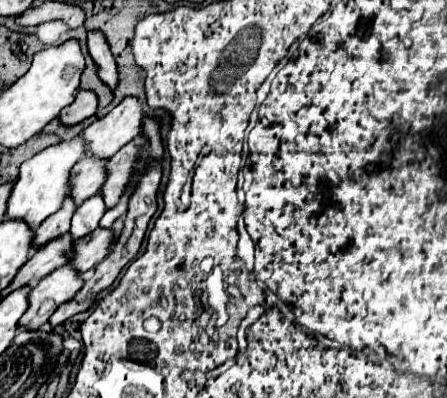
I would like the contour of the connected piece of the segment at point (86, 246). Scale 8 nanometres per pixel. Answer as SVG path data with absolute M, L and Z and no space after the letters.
M96 229L84 239L74 241L74 259L70 259L70 267L78 273L86 273L96 263L100 263L108 255L108 247L112 241L110 229Z

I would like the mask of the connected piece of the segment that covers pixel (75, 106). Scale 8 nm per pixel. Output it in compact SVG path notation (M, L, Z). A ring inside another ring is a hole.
M78 91L76 93L76 99L74 103L70 103L70 107L66 107L66 111L62 111L62 115L58 117L62 125L66 127L72 127L88 117L92 117L96 113L96 107L98 107L98 101L96 101L96 95L92 91Z

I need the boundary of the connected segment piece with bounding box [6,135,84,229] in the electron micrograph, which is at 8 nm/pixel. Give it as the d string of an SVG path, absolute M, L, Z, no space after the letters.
M78 135L76 139L48 147L38 155L34 155L32 159L28 159L26 163L22 163L20 177L8 197L6 217L22 219L24 223L28 223L30 229L36 229L46 217L54 215L62 207L70 191L70 169L74 167L74 163L78 163L78 159L82 159L82 155L84 155L84 143L82 137Z

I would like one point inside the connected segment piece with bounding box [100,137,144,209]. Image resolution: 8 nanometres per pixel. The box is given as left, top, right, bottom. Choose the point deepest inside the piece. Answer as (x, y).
(119, 167)

